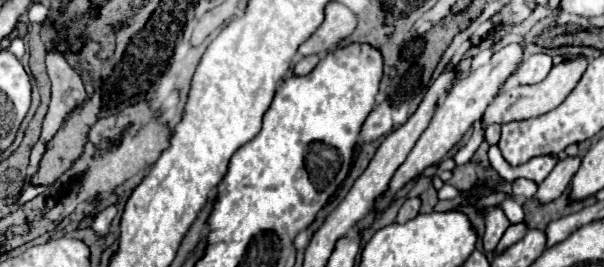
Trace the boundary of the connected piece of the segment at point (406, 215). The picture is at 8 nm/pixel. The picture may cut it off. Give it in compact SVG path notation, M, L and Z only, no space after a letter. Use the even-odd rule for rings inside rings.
M408 198L408 200L402 204L402 208L400 208L398 216L396 216L396 222L398 222L398 224L404 224L404 222L416 218L416 216L418 216L418 210L420 210L420 200L418 200L418 198Z

